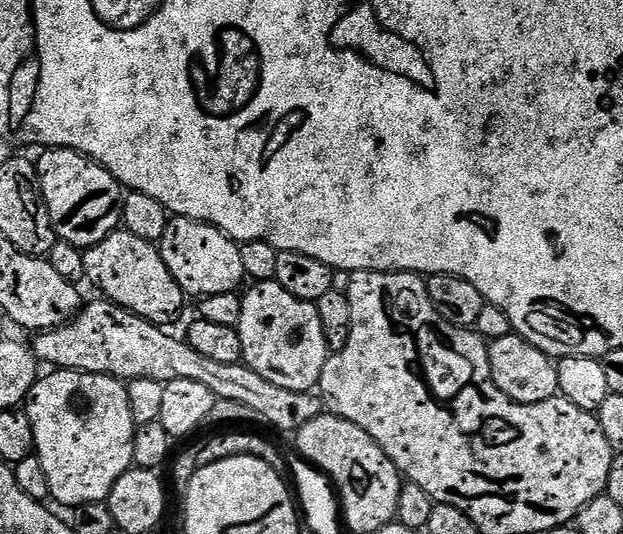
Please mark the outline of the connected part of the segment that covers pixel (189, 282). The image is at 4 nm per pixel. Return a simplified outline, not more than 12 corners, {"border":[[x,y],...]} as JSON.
{"border":[[170,217],[159,249],[194,299],[246,281],[240,245]]}

